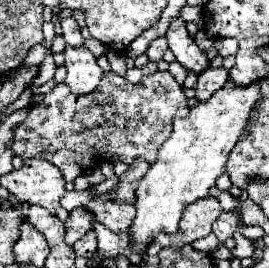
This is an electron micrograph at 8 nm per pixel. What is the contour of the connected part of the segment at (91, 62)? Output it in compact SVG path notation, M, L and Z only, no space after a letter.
M66 47L64 51L66 57L66 83L76 95L86 95L92 93L98 87L98 81L102 77L102 69L96 63L96 57L84 47Z

